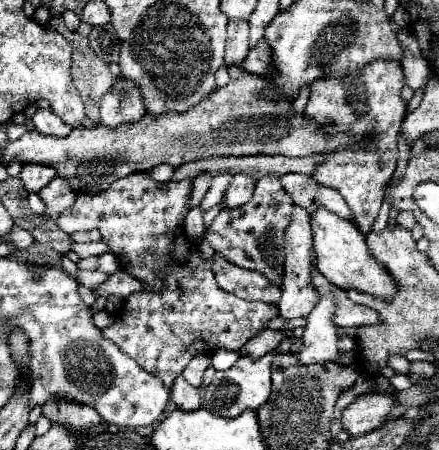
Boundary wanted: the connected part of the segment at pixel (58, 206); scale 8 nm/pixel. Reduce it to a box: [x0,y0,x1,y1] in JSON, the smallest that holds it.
[38,178,74,220]

